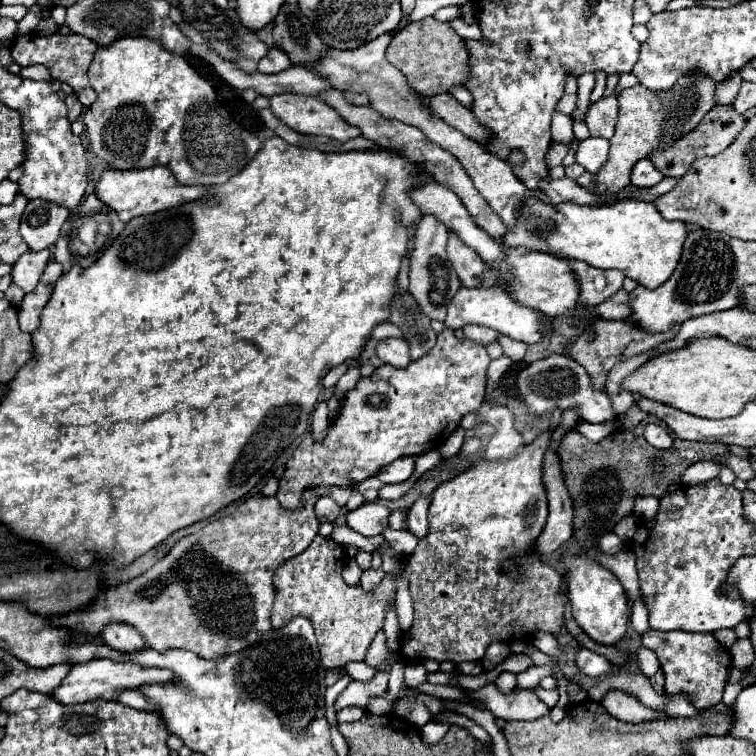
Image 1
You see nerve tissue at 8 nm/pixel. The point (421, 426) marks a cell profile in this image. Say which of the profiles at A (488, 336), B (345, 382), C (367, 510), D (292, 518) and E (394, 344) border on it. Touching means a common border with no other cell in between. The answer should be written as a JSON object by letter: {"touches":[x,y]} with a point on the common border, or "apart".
{"A":{"touches":[475,341]},"B":{"touches":[350,389]},"C":"apart","D":{"touches":[301,499]},"E":{"touches":[396,366]}}

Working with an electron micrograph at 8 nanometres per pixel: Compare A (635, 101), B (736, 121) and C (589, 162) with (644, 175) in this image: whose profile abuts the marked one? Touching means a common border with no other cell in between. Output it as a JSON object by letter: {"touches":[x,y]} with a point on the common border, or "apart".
{"A":{"touches":[633,166]},"B":{"touches":[656,167]},"C":"apart"}

